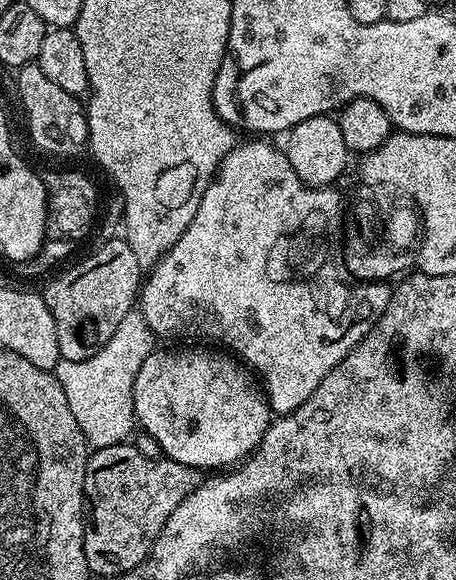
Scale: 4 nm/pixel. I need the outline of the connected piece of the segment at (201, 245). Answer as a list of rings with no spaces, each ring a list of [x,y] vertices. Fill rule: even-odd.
[[[248,139],[243,143],[237,143],[233,145],[232,150],[229,151],[222,159],[222,163],[216,168],[216,176],[213,177],[211,183],[206,187],[206,191],[202,195],[202,199],[198,203],[198,211],[194,211],[194,219],[190,219],[190,227],[186,227],[186,231],[182,231],[182,235],[169,249],[160,256],[159,261],[155,265],[151,266],[150,272],[152,273],[143,278],[140,286],[140,292],[138,294],[138,311],[146,319],[148,329],[157,338],[160,337],[205,337],[208,341],[221,341],[225,350],[231,351],[249,370],[255,371],[264,380],[262,384],[263,392],[266,394],[271,412],[276,415],[283,415],[285,413],[292,413],[302,405],[306,403],[306,399],[310,399],[310,395],[314,395],[314,387],[318,387],[318,383],[322,383],[322,379],[326,379],[326,375],[330,375],[330,371],[334,371],[334,367],[338,367],[338,363],[342,359],[346,359],[346,355],[354,348],[360,340],[366,337],[371,329],[373,329],[378,323],[378,319],[382,319],[382,315],[386,311],[386,307],[390,303],[392,298],[393,286],[385,283],[384,281],[358,281],[352,276],[351,271],[346,267],[344,262],[344,255],[346,252],[346,241],[344,245],[344,201],[340,198],[339,188],[336,187],[313,187],[306,185],[302,179],[298,179],[298,175],[294,171],[294,167],[290,167],[290,159],[287,152],[283,148],[275,149],[272,145],[267,145],[267,140],[264,139]]]

